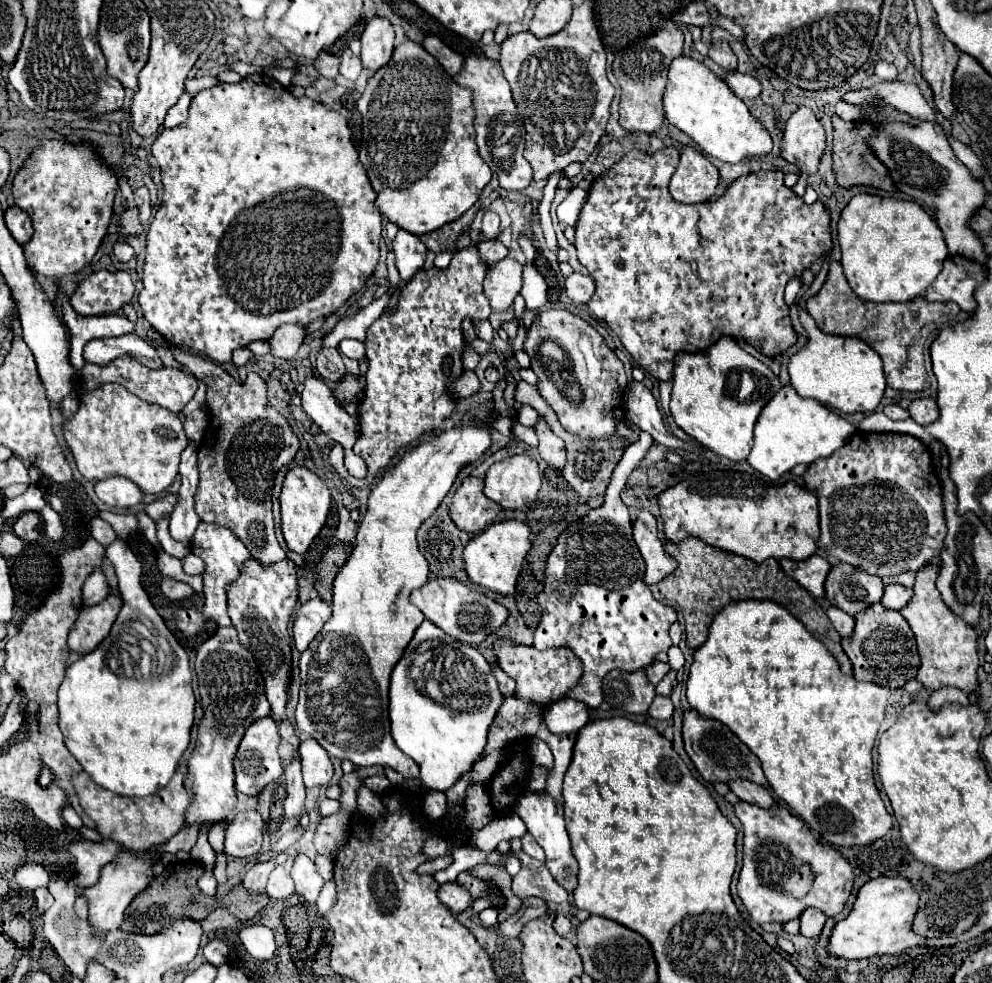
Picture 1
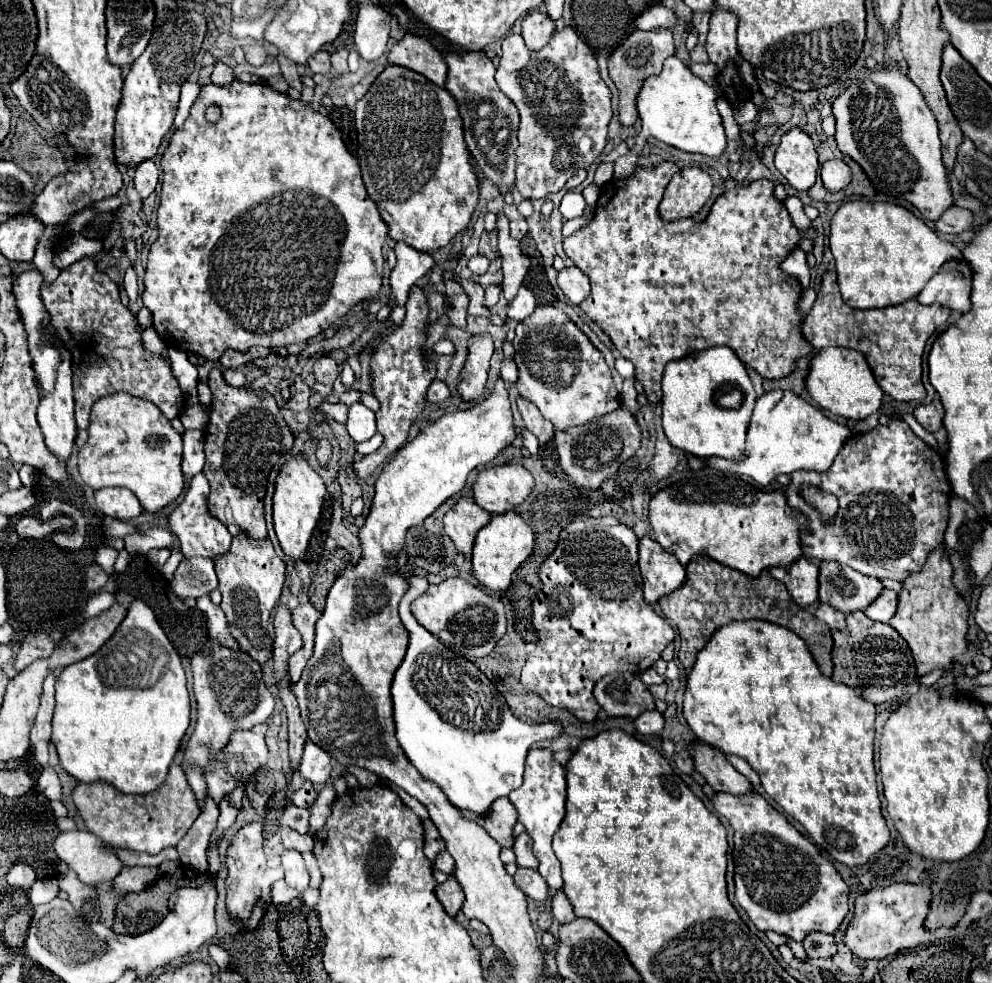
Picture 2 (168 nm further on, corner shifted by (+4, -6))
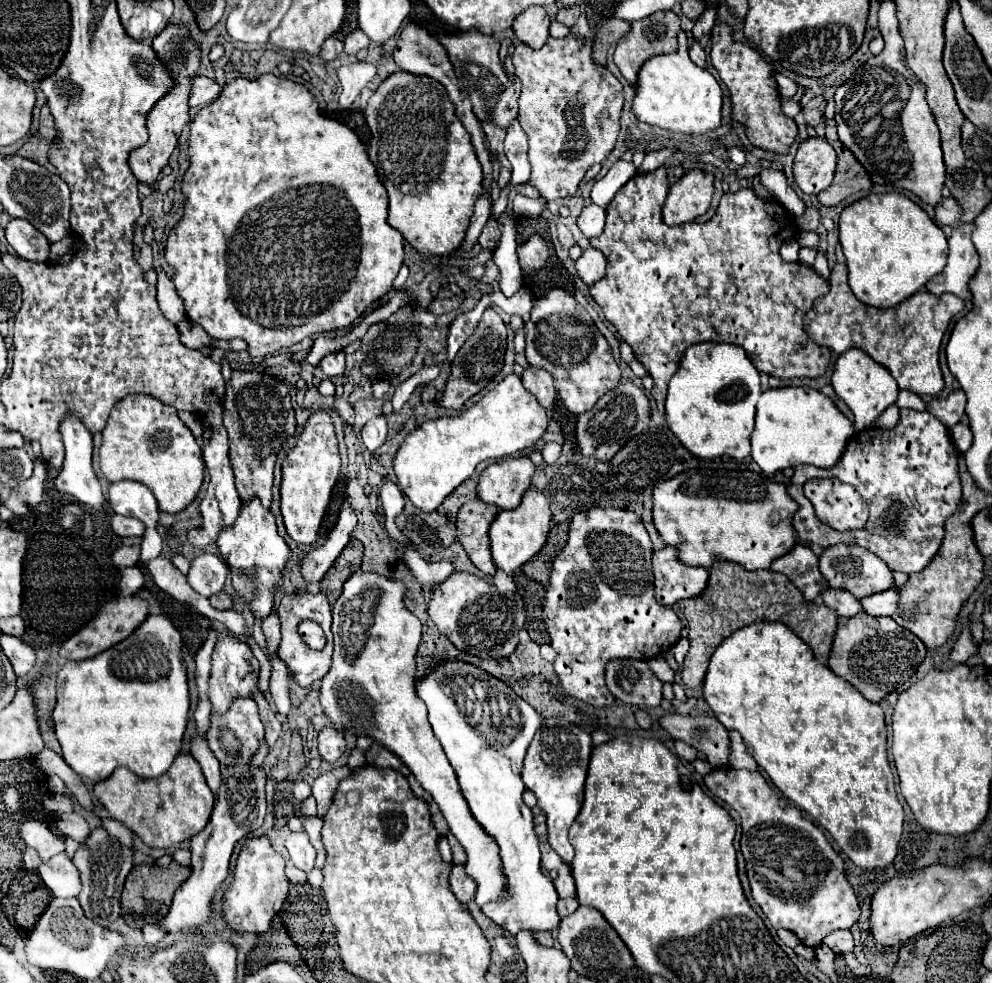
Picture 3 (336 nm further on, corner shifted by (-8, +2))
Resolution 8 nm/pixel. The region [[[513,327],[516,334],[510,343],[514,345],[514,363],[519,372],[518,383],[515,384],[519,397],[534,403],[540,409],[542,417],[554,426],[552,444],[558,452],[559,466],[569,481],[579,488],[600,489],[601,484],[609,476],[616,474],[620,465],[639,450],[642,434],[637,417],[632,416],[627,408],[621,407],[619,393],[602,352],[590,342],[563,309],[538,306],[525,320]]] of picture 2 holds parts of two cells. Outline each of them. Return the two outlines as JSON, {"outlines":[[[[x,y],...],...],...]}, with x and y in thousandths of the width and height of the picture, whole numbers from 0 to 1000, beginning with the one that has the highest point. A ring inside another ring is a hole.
{"outlines":[[[[551,310],[542,311],[529,326],[518,330],[517,333],[520,340],[514,349],[518,351],[518,369],[523,378],[522,390],[519,391],[523,404],[538,410],[544,416],[546,424],[556,430],[559,438],[569,438],[576,433],[606,427],[613,420],[626,414],[624,400],[607,358],[595,348],[568,314]]],[[[623,414],[606,427],[559,438],[556,452],[563,460],[564,474],[574,489],[584,496],[602,498],[614,484],[623,480],[629,469],[641,462],[646,450],[647,442],[642,424],[637,423],[632,415]]]]}

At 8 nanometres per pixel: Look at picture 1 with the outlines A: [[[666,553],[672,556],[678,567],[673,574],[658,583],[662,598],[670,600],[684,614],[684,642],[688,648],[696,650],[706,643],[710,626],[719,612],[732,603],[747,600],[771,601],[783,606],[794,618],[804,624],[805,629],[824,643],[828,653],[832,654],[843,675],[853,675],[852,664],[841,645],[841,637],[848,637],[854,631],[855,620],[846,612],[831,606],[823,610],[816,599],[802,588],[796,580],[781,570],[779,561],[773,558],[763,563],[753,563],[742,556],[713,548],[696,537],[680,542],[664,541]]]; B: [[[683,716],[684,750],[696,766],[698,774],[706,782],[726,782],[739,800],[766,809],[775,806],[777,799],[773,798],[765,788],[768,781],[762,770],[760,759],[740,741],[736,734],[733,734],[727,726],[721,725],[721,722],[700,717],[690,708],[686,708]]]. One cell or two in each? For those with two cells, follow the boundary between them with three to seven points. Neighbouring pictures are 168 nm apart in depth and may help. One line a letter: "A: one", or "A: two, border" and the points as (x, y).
A: two, border (825, 610), (825, 614), (840, 637)
B: two, border (727, 783), (732, 778), (740, 776), (765, 786)

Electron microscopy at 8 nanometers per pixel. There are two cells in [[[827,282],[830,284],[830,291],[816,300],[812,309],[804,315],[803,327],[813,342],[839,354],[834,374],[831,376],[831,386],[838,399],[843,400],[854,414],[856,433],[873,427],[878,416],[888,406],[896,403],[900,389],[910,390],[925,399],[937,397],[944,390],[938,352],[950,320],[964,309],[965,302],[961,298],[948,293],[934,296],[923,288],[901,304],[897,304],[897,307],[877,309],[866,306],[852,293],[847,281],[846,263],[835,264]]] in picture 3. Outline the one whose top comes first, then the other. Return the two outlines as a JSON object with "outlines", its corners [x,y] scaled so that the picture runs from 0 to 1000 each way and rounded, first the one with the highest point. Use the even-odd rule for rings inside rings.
{"outlines":[[[[853,268],[842,269],[834,287],[837,296],[822,306],[809,325],[810,338],[820,348],[845,360],[868,354],[897,377],[905,394],[932,406],[945,404],[952,397],[946,358],[958,326],[972,314],[973,307],[969,303],[956,298],[942,301],[930,293],[904,312],[884,314],[873,311],[859,298]]],[[[858,354],[846,360],[842,368],[841,380],[838,383],[838,393],[846,407],[850,407],[853,413],[861,421],[861,435],[863,440],[881,433],[882,427],[898,411],[903,410],[907,394],[894,374],[879,366],[868,354]]]]}

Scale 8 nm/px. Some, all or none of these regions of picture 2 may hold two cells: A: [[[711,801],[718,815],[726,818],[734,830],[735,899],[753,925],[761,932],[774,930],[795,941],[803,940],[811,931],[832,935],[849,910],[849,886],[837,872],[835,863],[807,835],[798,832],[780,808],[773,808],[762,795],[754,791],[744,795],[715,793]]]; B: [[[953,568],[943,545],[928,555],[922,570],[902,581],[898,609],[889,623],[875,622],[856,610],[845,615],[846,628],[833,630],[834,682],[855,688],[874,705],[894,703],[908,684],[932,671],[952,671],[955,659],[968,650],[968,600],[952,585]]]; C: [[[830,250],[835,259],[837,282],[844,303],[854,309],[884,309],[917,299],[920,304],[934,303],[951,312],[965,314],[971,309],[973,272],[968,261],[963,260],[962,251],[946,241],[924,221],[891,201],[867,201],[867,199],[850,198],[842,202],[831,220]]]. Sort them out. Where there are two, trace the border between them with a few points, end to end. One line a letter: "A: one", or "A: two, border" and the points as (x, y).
A: one
B: two, border (888, 623), (907, 644), (913, 657), (917, 677)
C: two, border (962, 259), (948, 259), (923, 286), (917, 294), (917, 298)

